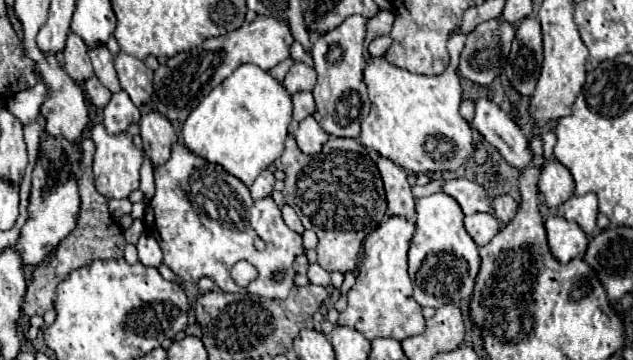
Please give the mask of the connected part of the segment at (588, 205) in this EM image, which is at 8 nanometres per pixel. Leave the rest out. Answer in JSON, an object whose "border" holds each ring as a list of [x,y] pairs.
{"border":[[[586,193],[582,197],[572,195],[564,205],[562,205],[562,215],[568,221],[574,221],[580,225],[580,229],[592,237],[592,231],[596,229],[596,215],[598,215],[598,199],[594,193]]]}

